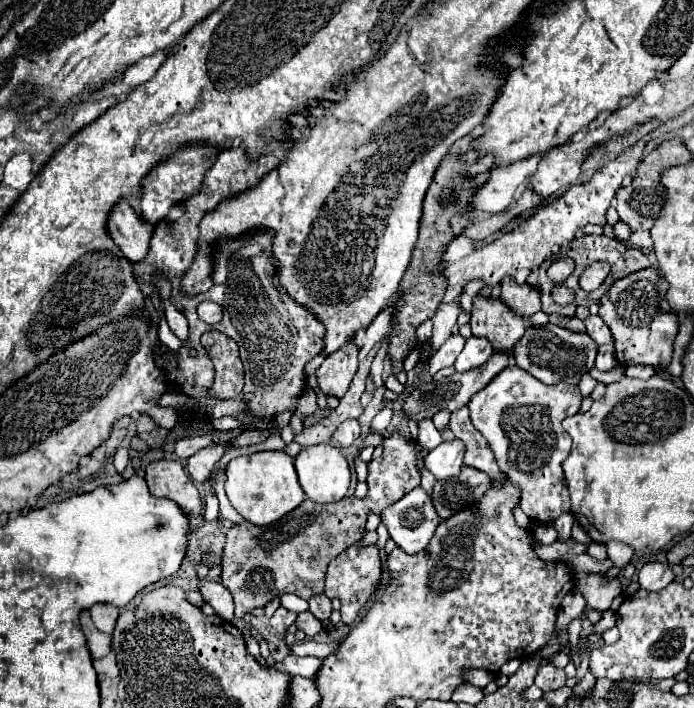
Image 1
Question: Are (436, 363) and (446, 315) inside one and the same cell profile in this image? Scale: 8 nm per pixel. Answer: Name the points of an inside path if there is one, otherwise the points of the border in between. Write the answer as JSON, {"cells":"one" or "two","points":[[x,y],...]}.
{"cells":"two","points":[[431,356],[453,335]]}

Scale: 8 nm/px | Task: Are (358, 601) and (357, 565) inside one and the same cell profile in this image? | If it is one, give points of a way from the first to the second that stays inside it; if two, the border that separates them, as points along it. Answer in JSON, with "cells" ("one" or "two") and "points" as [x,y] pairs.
{"cells":"one","points":[[373,575]]}

